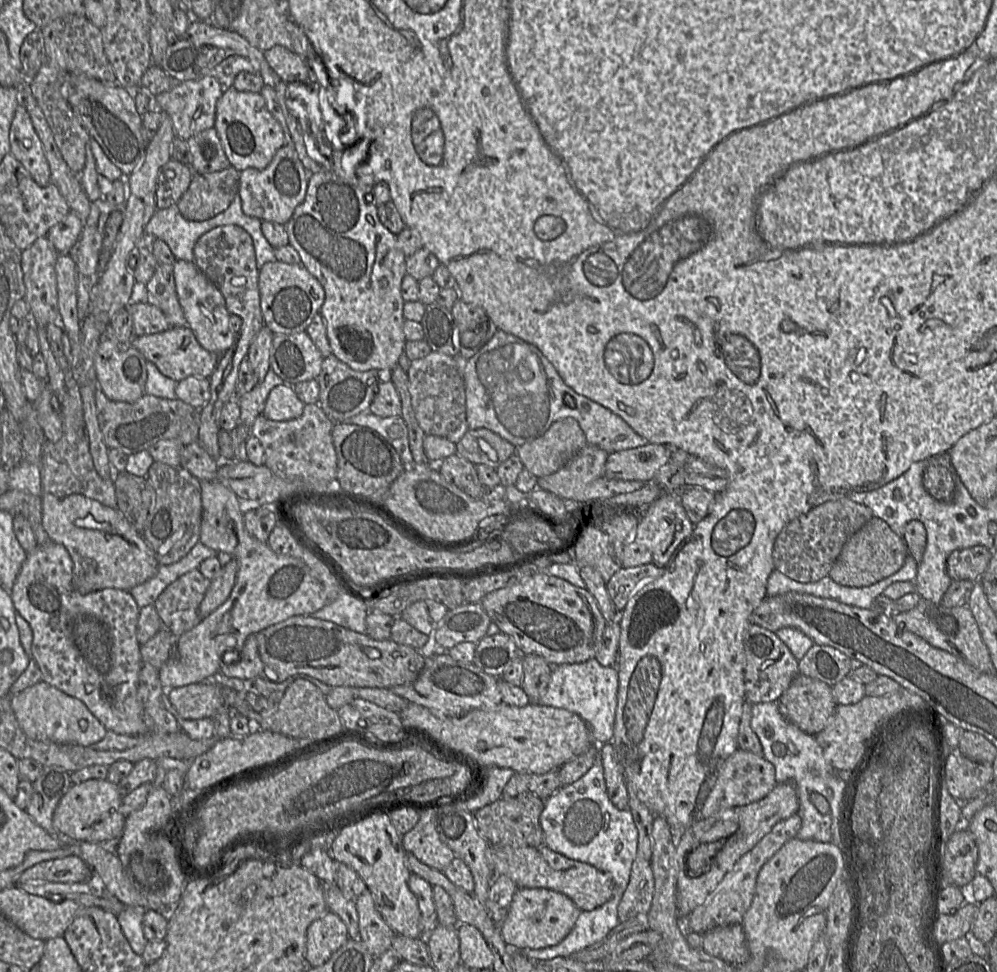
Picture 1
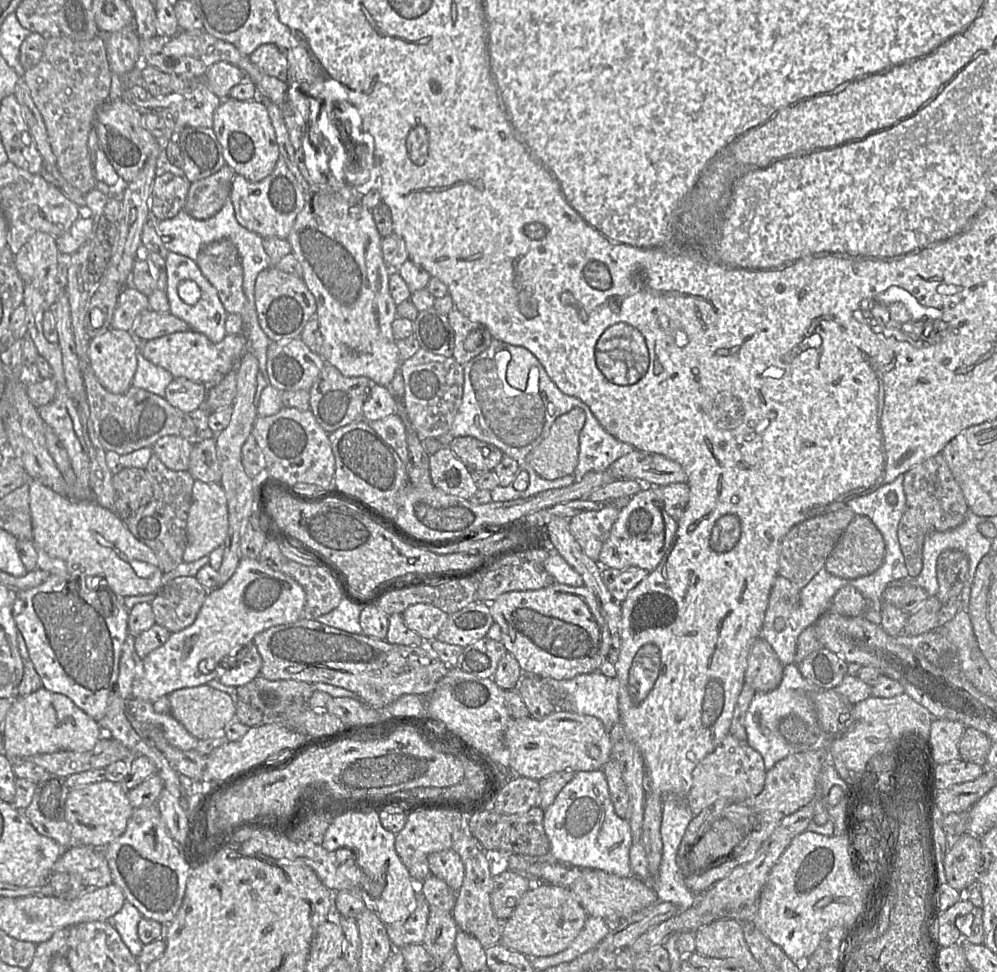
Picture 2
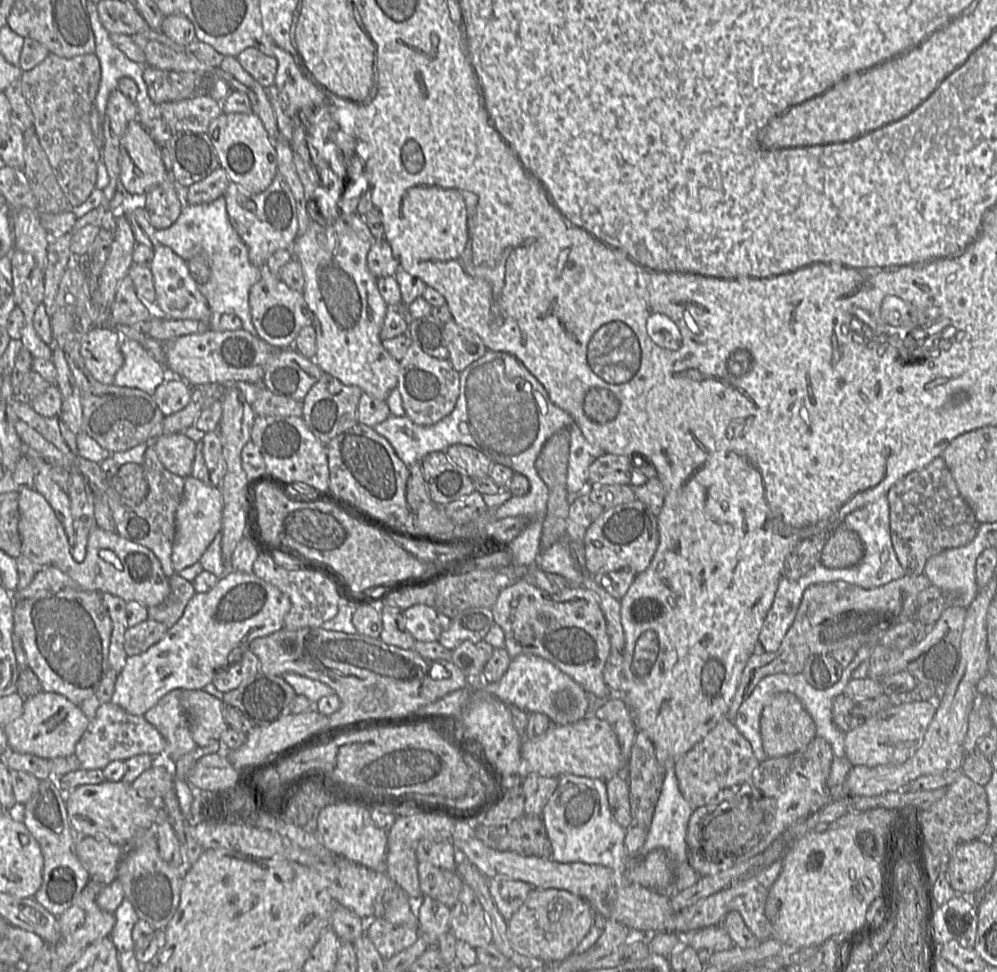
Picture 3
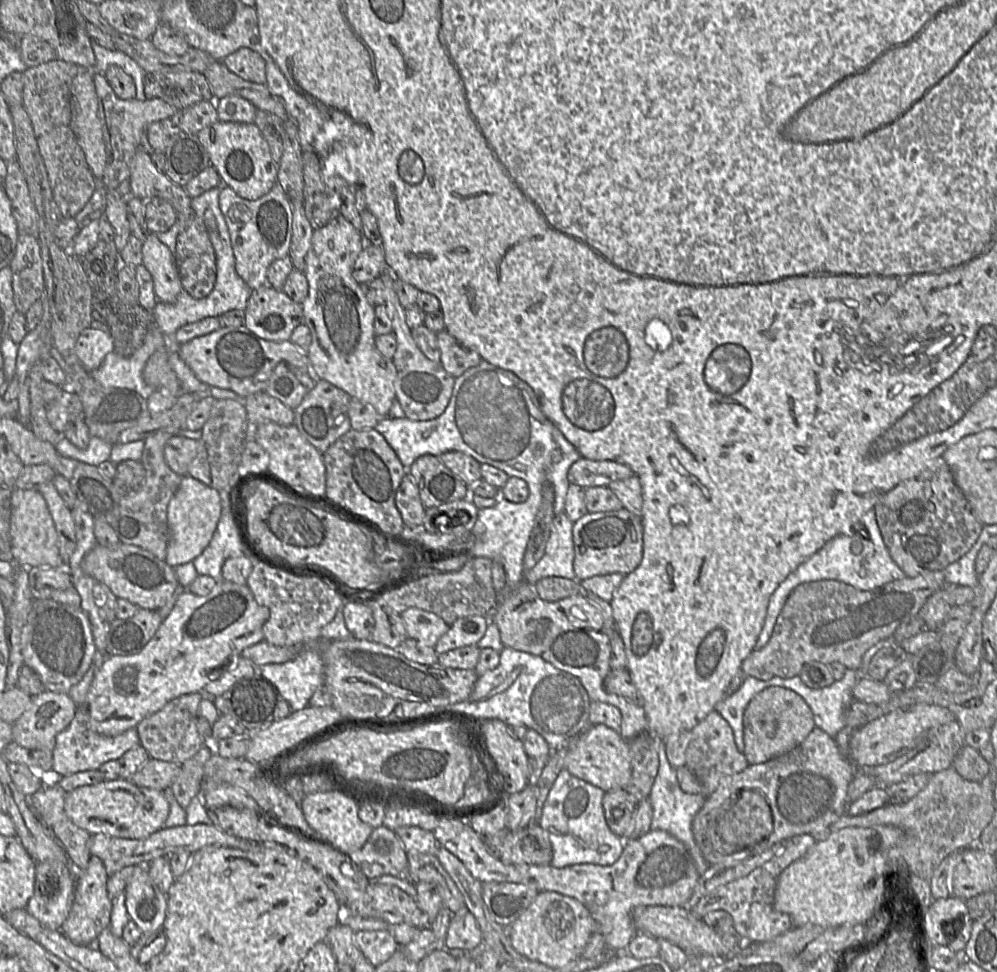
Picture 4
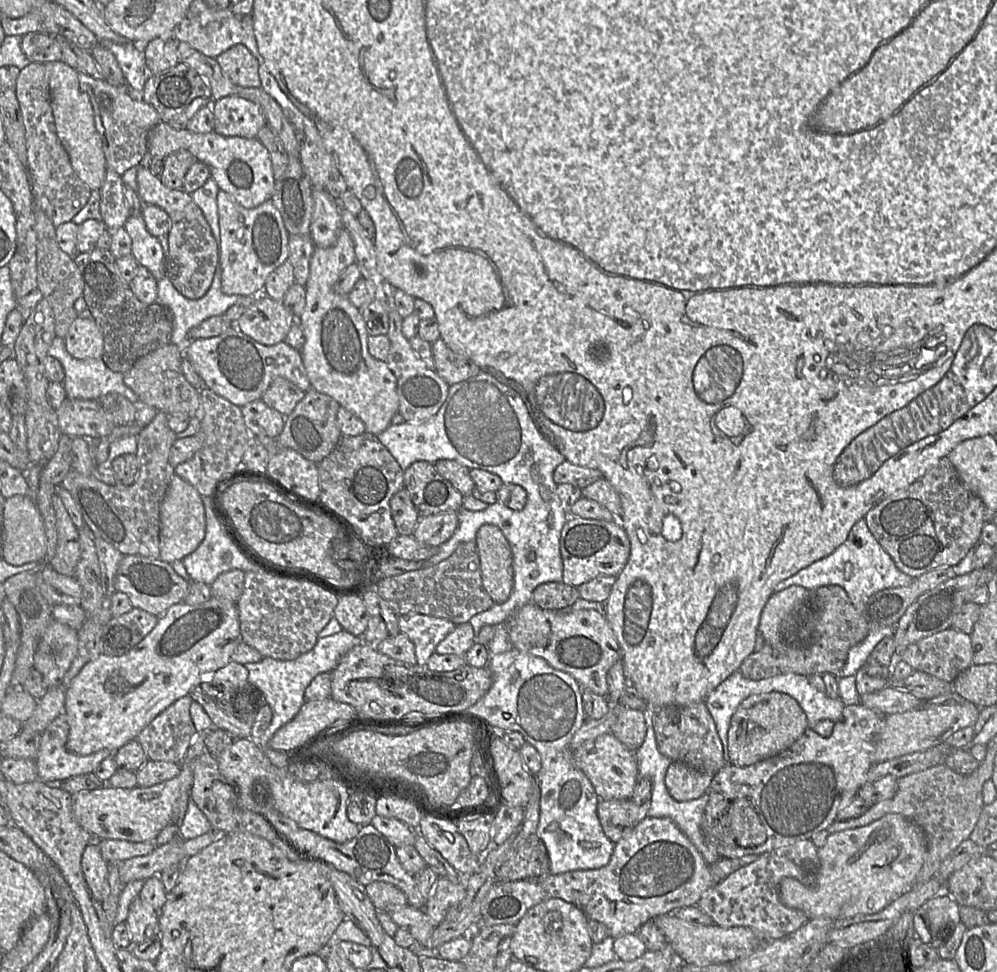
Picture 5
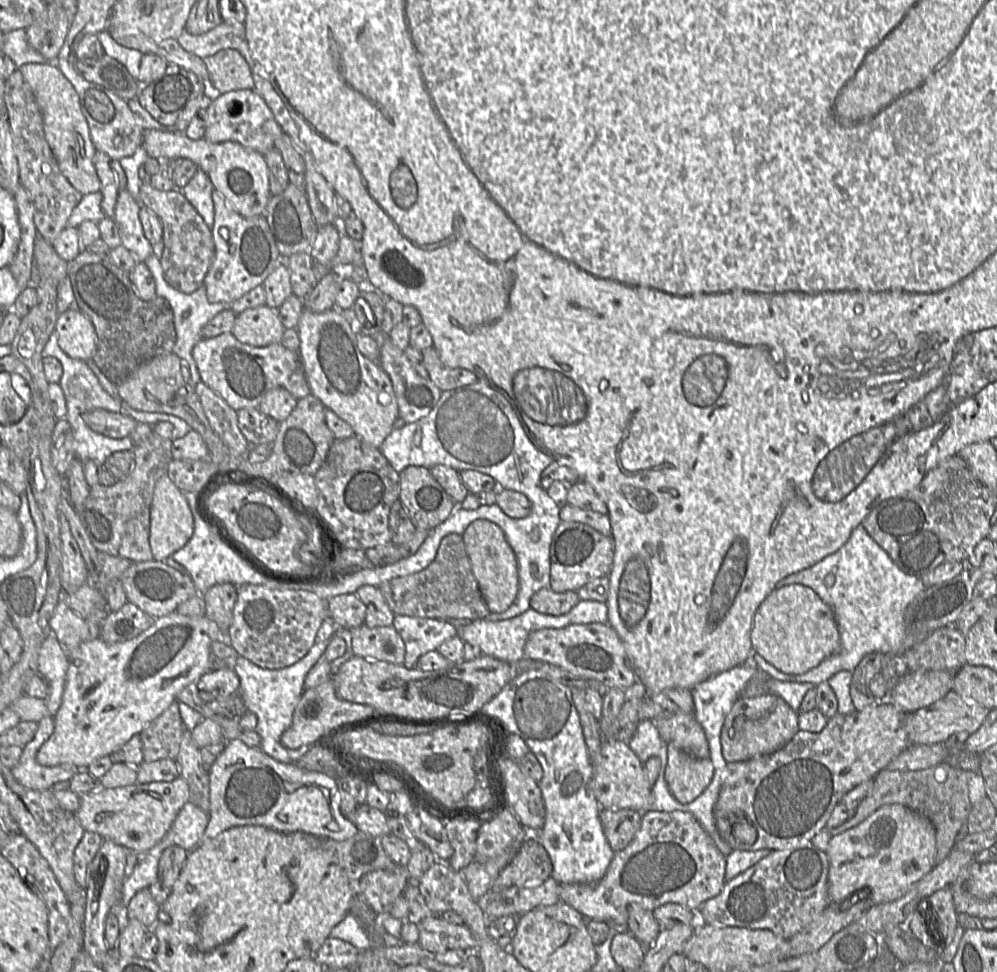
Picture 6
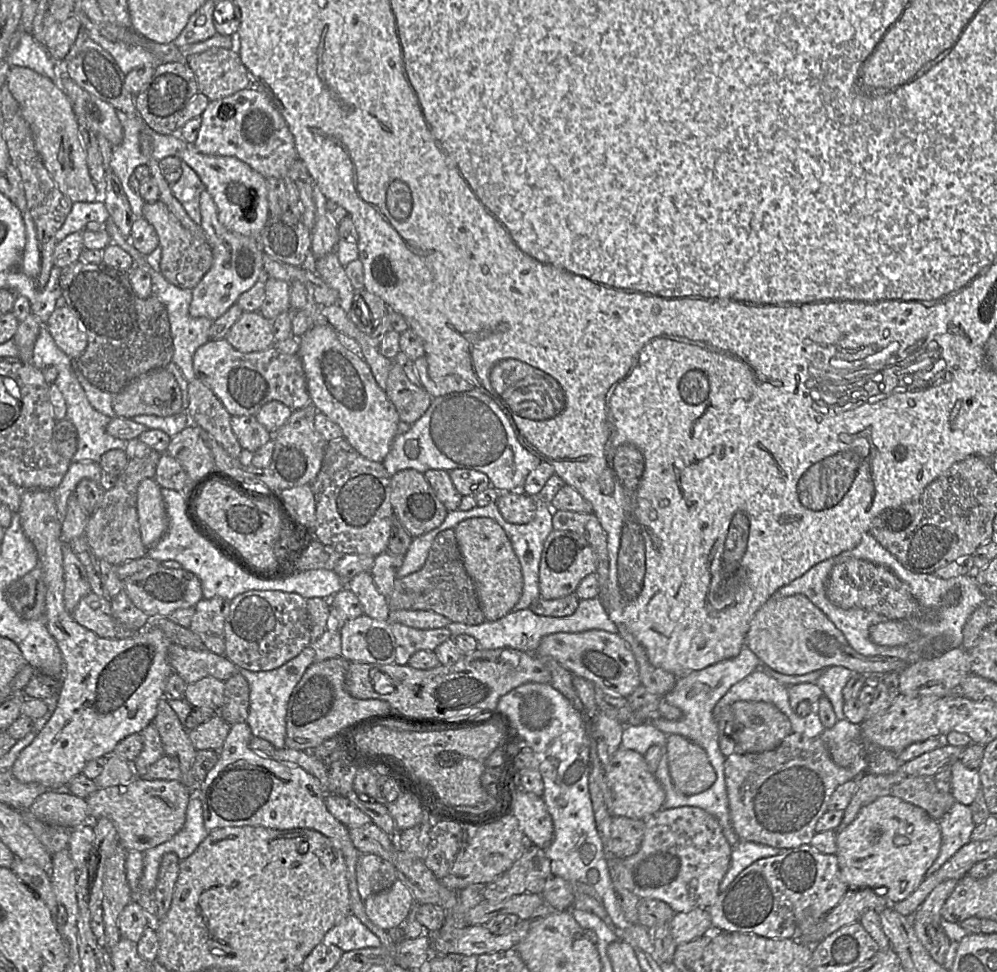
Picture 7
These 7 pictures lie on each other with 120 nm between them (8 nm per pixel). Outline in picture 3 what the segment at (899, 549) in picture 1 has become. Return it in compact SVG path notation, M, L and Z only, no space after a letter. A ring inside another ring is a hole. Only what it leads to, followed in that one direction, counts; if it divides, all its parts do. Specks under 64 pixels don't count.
M838 526L828 537L821 553L821 563L830 569L850 568L859 564L864 556L864 545L859 535Z

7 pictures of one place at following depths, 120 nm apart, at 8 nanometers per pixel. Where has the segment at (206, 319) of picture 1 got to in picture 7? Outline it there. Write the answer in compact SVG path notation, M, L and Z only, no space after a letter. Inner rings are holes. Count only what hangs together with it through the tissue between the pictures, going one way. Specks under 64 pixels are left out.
M107 169L104 176L104 204L114 224L124 238L130 236L133 222L137 217L133 214L118 176Z

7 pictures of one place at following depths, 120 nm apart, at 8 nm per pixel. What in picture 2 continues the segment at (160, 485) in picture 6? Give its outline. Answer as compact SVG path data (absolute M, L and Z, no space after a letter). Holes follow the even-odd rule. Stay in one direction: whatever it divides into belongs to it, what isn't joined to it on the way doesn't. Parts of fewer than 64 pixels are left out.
M195 480L192 488L192 503L187 518L187 543L182 562L194 562L208 556L214 549L223 546L228 533L228 510L225 492L219 483Z

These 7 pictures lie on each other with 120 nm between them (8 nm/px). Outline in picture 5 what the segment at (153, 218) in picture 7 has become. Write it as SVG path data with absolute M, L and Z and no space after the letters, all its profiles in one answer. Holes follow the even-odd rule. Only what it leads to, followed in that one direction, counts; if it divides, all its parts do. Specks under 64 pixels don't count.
M139 167L136 180L141 200L146 205L162 208L171 220L167 233L169 253L164 262L165 275L184 297L193 300L202 298L209 290L219 265L219 246L203 212L189 193L183 189L167 188L149 168Z

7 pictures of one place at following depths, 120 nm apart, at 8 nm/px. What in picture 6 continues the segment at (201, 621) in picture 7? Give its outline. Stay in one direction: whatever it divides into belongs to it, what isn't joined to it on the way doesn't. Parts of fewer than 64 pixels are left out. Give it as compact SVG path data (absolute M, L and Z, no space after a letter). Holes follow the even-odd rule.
M231 583L216 584L203 594L205 616L214 621L223 633L228 632L232 623L237 596L238 588Z

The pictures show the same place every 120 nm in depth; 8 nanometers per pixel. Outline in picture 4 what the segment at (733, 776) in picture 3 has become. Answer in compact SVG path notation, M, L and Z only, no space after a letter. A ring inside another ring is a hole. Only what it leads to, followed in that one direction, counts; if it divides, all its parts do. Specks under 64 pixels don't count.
M716 710L711 711L691 730L669 736L663 741L671 766L675 769L689 769L700 782L702 794L706 797L715 791L722 778L737 774L749 766L744 754L735 744L731 726Z

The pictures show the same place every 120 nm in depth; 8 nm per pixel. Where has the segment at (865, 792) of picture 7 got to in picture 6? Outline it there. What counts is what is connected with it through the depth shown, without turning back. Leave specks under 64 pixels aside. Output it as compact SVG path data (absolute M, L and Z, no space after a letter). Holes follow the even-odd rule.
M945 761L933 767L917 771L881 770L873 778L873 787L859 804L855 814L842 825L829 831L838 835L858 825L884 805L900 804L926 816L936 830L934 866L941 863L952 851L961 828L967 823L972 804L969 799L968 782L974 771L964 771Z

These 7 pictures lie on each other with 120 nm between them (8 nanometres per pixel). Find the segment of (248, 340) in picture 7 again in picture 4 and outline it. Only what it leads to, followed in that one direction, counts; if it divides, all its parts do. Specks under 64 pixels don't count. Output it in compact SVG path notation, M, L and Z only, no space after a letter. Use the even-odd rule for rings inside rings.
M268 284L253 290L244 321L252 333L268 341L286 341L300 323L303 323L302 304L291 300L283 290Z

